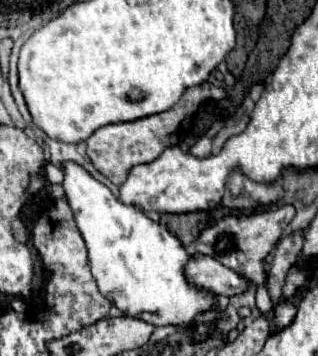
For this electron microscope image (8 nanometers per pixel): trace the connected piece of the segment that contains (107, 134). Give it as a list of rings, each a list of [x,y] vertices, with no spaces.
[[[204,81],[192,89],[186,89],[184,95],[180,97],[180,101],[164,111],[164,113],[156,113],[156,115],[148,115],[148,117],[142,117],[142,119],[136,119],[136,121],[126,121],[126,123],[112,123],[112,125],[104,125],[100,127],[98,131],[94,131],[90,135],[90,139],[86,141],[90,145],[88,149],[88,157],[92,159],[94,167],[104,175],[108,177],[114,185],[122,185],[126,181],[126,175],[128,171],[134,167],[134,165],[140,165],[140,163],[150,163],[154,161],[166,147],[170,145],[176,145],[178,143],[178,133],[180,133],[180,127],[184,127],[186,121],[190,121],[190,117],[198,111],[198,107],[208,101],[208,99],[222,99],[224,97],[224,91],[214,87],[212,83]]]

